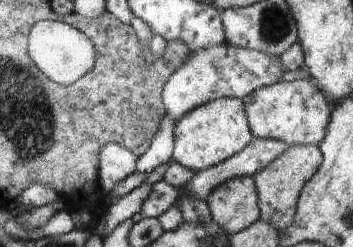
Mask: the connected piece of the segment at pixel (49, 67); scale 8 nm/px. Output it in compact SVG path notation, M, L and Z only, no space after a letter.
M42 20L34 25L29 37L29 54L42 73L61 86L71 86L88 75L96 65L97 51L83 31L67 23Z

